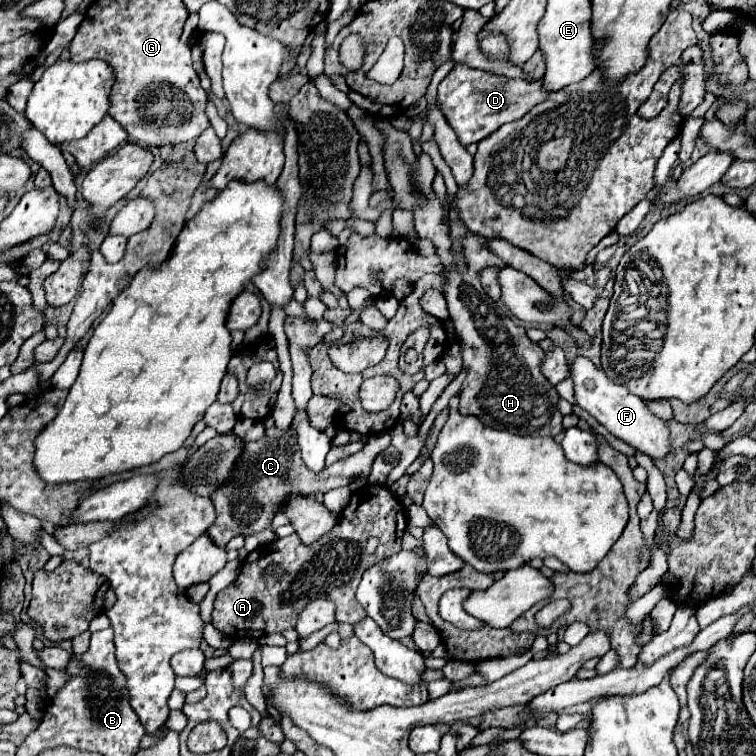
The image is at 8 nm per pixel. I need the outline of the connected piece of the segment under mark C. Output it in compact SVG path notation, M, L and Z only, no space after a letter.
M267 427L265 437L261 441L243 443L243 451L235 461L229 479L223 485L219 485L219 489L215 489L211 495L217 519L207 529L207 533L217 547L225 549L225 545L237 535L255 535L260 545L271 543L276 539L276 533L271 527L273 517L283 509L285 501L293 495L293 491L305 497L315 497L317 493L327 493L331 489L349 485L355 475L361 475L365 471L369 473L375 457L391 445L391 435L385 431L369 437L363 451L355 453L355 457L349 457L345 461L337 461L323 473L313 473L311 469L307 469L295 445L297 437L293 433L293 427Z

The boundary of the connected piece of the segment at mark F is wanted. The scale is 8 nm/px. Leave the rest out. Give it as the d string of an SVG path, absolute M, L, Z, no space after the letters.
M575 357L571 365L571 379L575 383L575 399L581 409L585 409L589 415L597 419L611 435L625 441L633 449L649 455L653 461L665 459L665 455L671 451L671 437L669 427L665 421L655 417L643 399L629 393L625 385L613 383L601 367L595 367L587 357Z

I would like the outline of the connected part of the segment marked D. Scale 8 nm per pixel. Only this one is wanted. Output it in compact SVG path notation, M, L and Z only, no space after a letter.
M455 65L451 73L441 81L437 103L445 113L451 129L455 129L461 145L479 143L493 131L497 131L503 123L521 119L533 105L547 99L549 93L543 91L541 81L529 83L525 79L507 79L499 75L491 75L479 69L471 69L467 65Z

